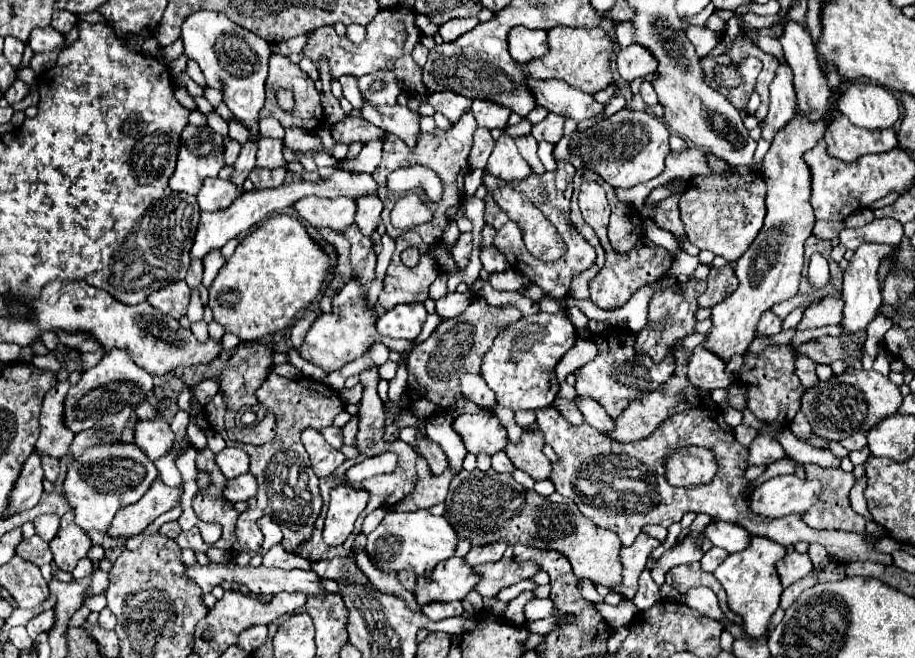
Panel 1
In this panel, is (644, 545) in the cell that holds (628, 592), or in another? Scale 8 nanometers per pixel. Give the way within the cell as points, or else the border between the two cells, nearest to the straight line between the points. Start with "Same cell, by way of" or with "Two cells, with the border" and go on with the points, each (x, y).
Same cell, by way of (633, 585)

